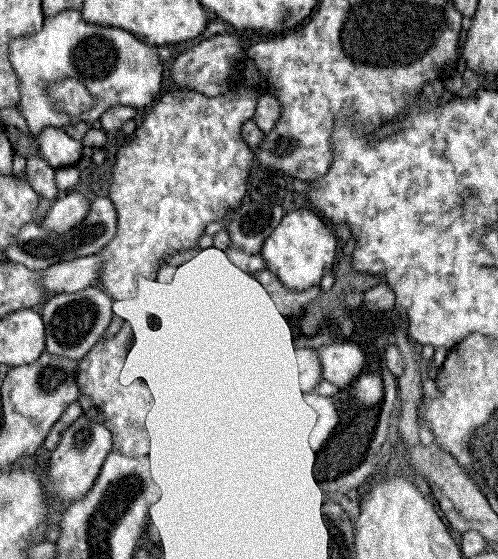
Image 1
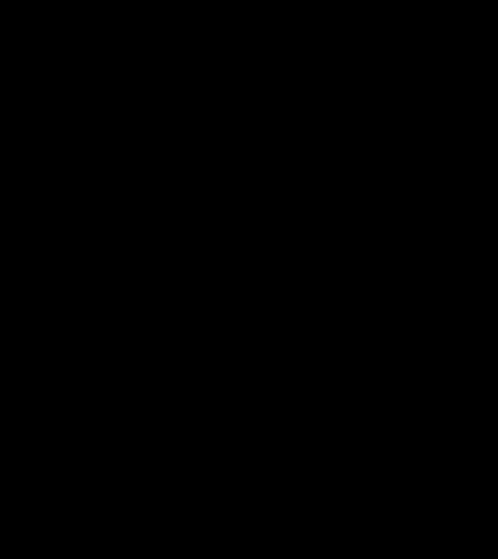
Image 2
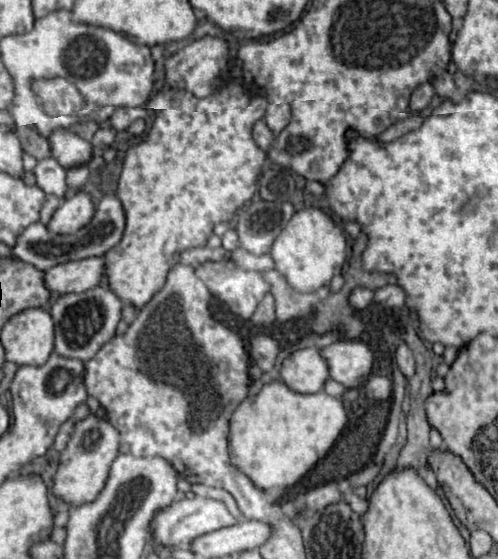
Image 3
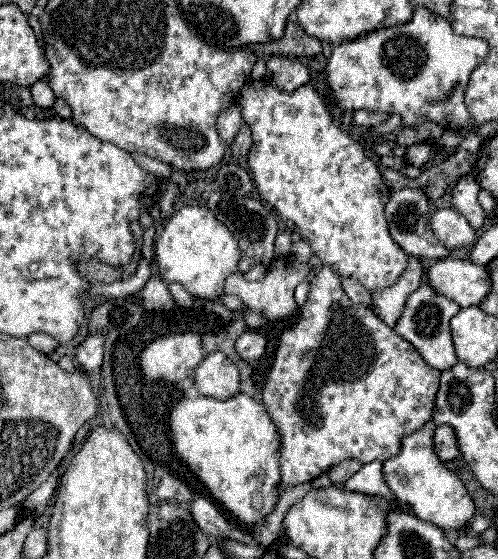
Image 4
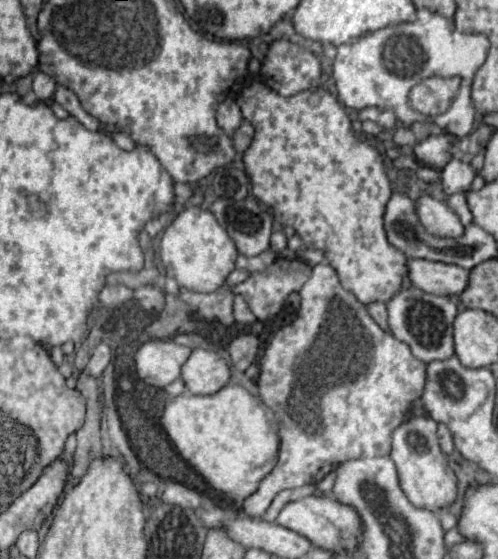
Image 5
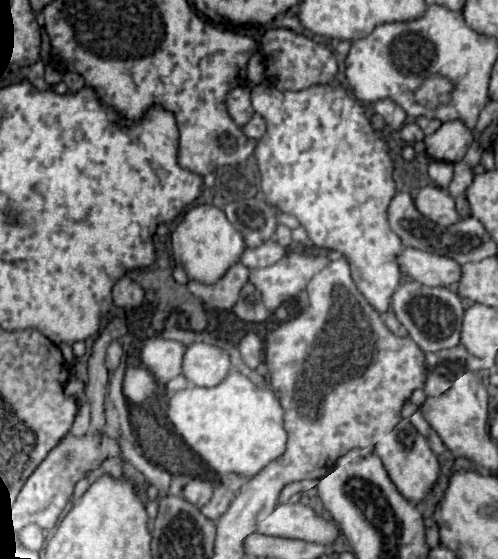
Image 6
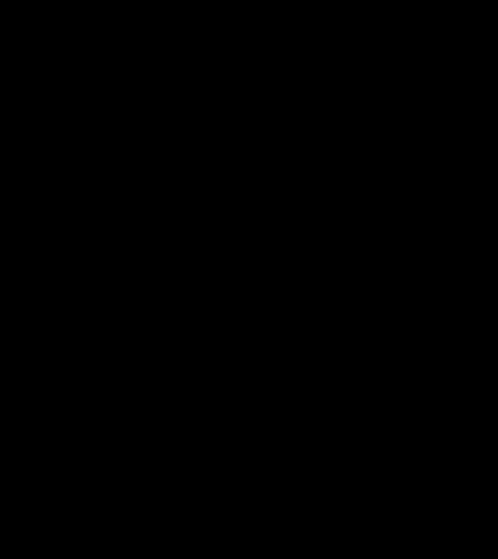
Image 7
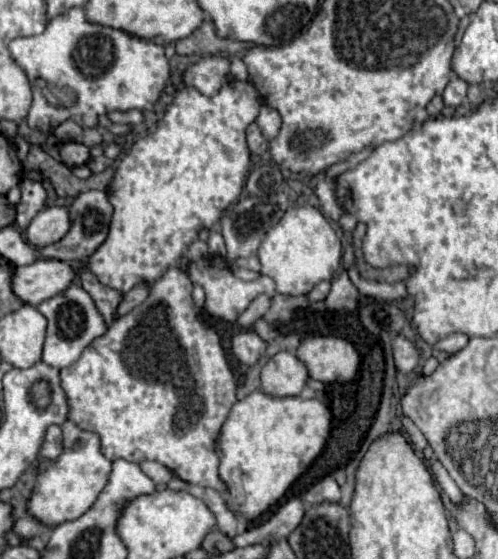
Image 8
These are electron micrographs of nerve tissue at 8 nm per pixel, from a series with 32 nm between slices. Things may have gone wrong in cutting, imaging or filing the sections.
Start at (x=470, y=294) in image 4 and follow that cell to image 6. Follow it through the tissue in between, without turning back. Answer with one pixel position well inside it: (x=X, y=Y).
(x=432, y=271)

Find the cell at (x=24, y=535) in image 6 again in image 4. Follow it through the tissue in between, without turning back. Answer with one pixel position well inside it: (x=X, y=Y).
(x=34, y=547)

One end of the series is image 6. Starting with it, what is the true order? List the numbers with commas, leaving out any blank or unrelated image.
6, 1, 3, 5, 8, 4

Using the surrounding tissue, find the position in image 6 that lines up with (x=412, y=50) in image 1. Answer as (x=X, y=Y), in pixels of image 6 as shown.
(x=94, y=45)

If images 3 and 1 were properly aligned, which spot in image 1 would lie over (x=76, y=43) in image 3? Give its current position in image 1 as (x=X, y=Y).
(x=86, y=43)

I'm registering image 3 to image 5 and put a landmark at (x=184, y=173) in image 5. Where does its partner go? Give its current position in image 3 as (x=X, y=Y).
(x=323, y=173)

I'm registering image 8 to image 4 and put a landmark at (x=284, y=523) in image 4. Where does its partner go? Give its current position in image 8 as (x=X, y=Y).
(x=213, y=523)

